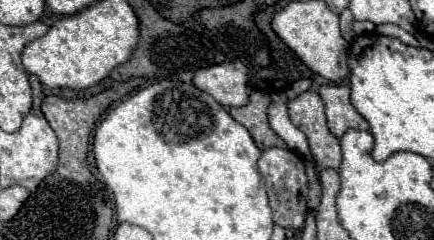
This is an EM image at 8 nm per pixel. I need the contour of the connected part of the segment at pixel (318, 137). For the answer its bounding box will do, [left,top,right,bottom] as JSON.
[288,90,342,176]

